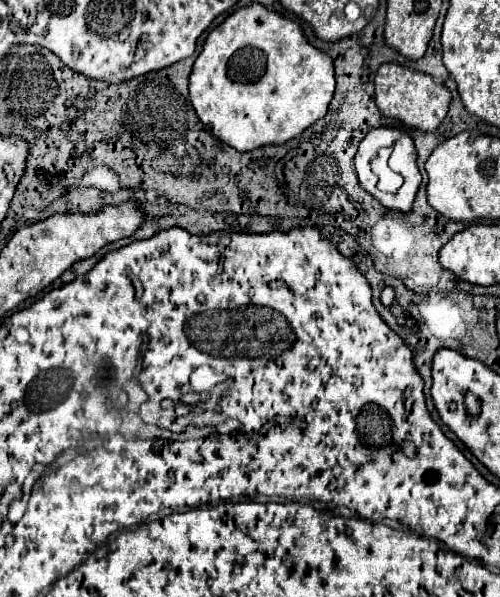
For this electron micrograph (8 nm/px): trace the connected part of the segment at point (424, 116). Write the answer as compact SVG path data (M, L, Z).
M387 63L387 65L381 65L381 69L375 75L375 103L381 115L399 119L407 127L413 127L425 133L435 131L447 115L449 101L451 101L451 93L443 85L437 85L433 77L429 77L427 73L411 71L397 63Z

